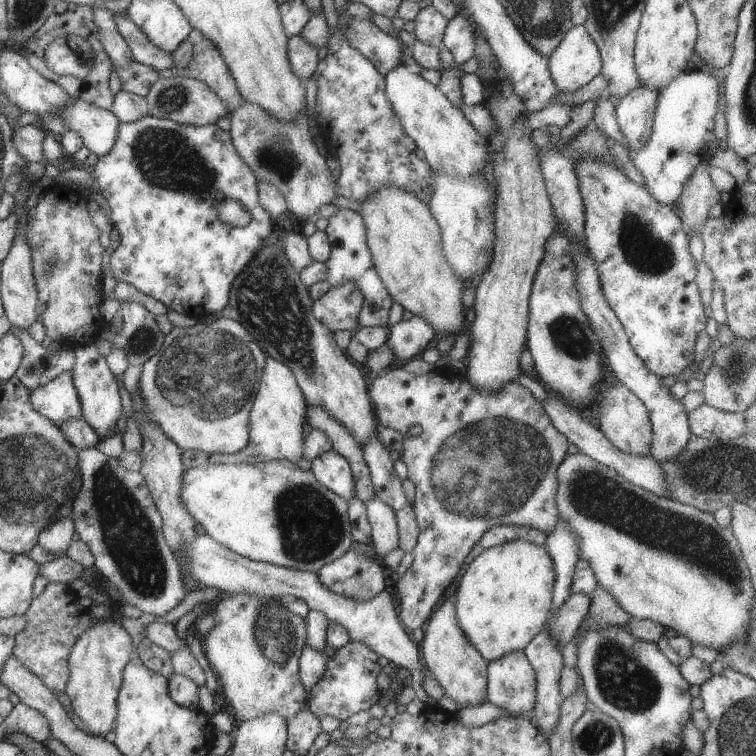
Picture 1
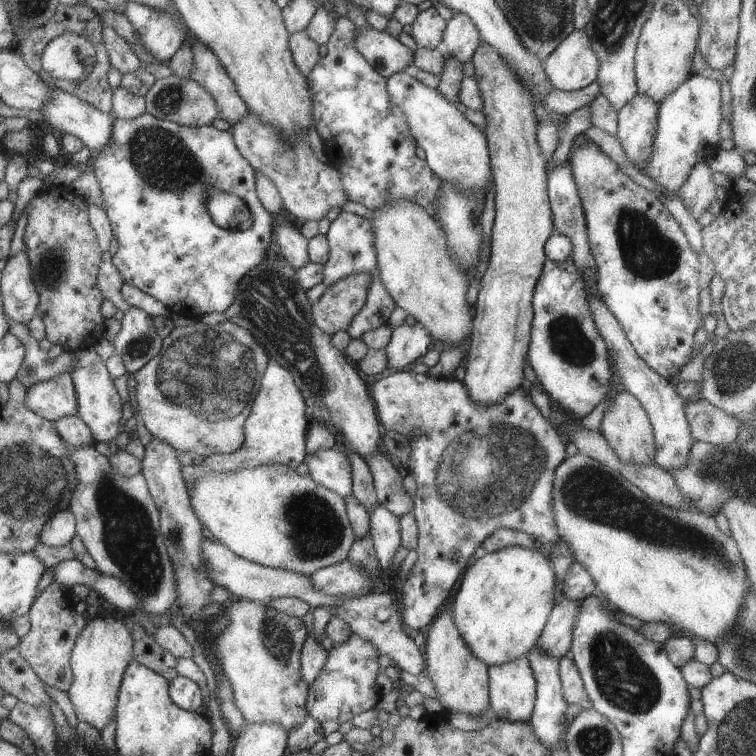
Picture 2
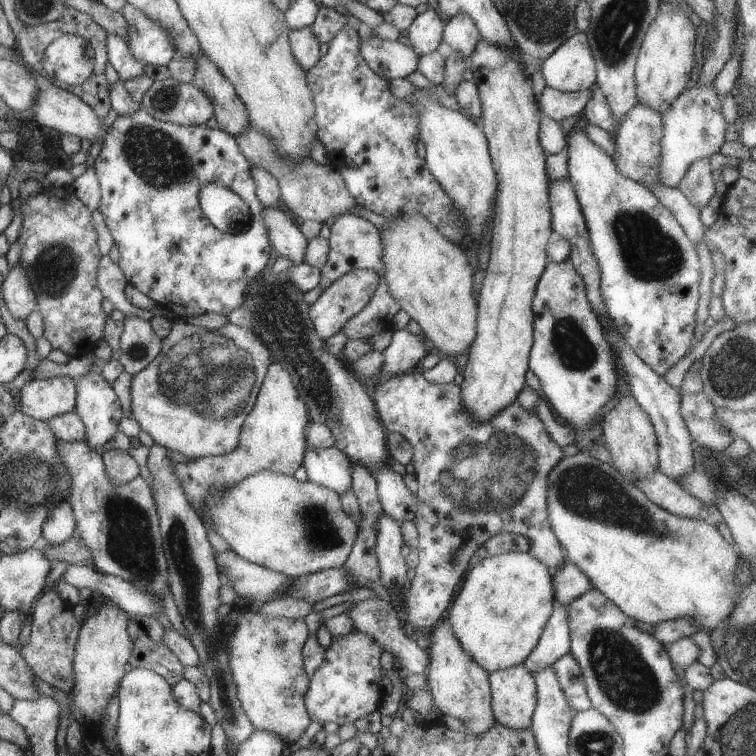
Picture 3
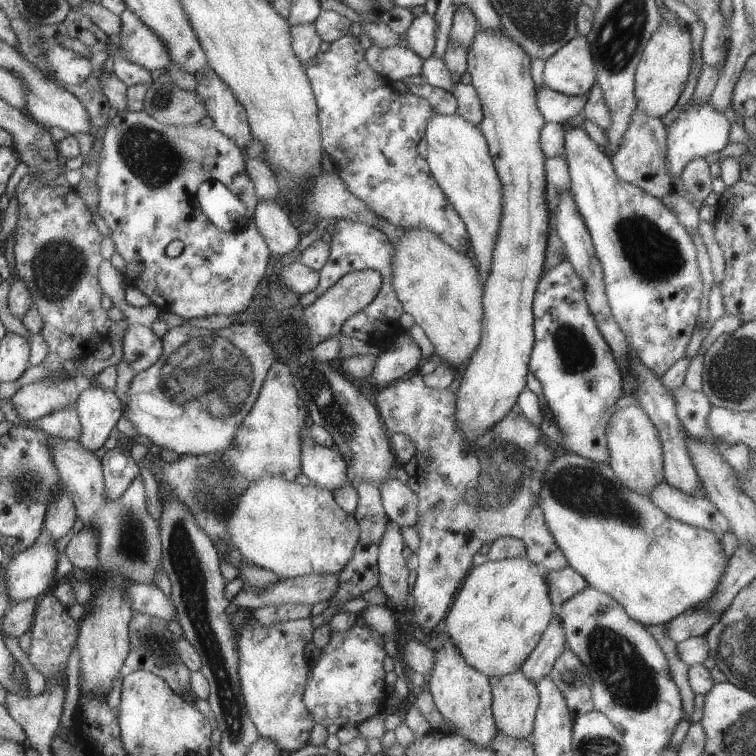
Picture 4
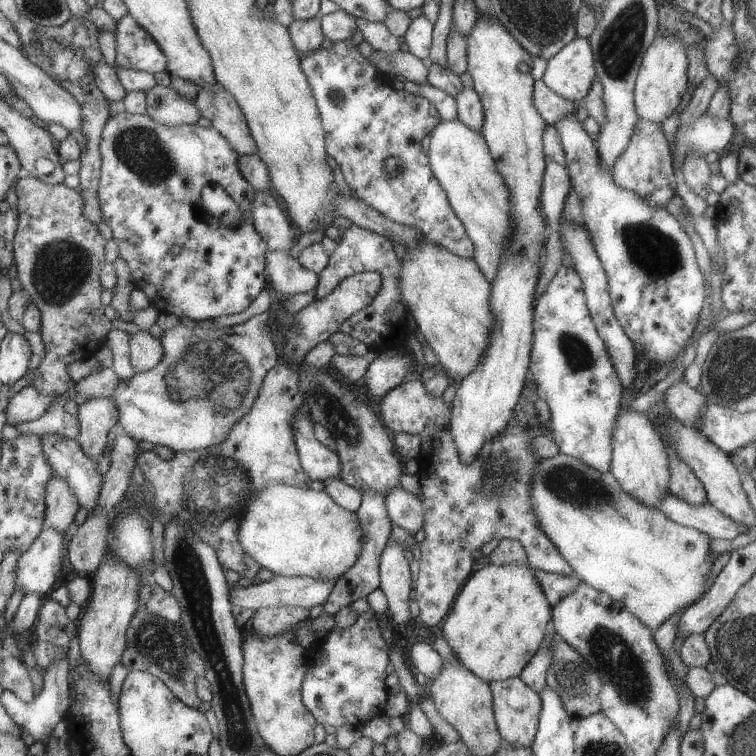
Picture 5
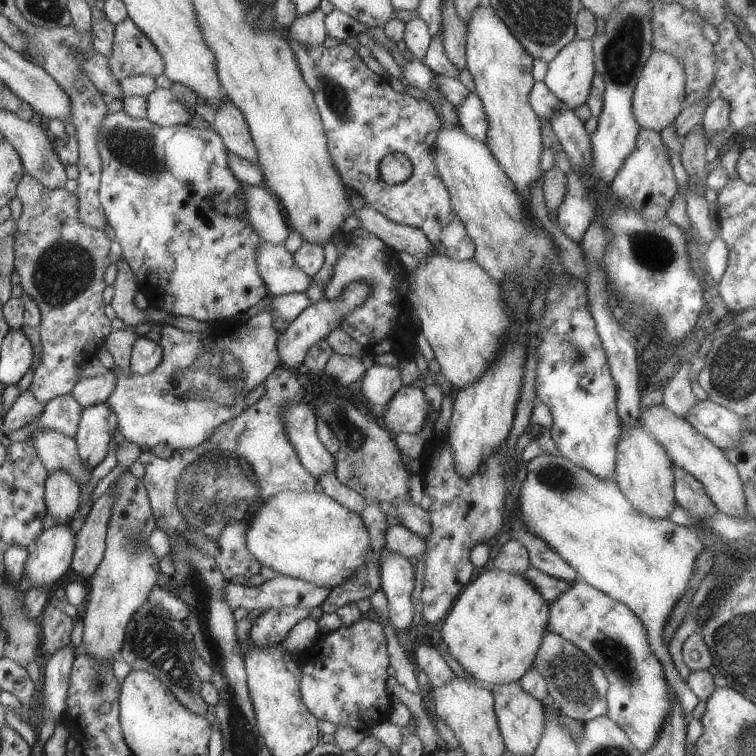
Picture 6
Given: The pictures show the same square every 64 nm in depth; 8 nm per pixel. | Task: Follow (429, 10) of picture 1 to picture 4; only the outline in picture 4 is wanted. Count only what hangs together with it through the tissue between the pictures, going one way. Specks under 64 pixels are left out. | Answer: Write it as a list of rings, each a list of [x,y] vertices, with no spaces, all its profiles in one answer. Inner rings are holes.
[[[428,12],[414,18],[410,28],[406,31],[408,46],[423,59],[430,58],[435,47],[436,31],[436,19]]]

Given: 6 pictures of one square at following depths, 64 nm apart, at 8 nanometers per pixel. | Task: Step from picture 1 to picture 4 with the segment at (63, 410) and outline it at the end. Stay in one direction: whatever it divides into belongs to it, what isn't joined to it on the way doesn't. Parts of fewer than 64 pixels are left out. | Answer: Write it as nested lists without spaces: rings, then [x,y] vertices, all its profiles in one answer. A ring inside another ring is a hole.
[[[70,377],[57,385],[47,385],[44,381],[25,385],[9,399],[22,421],[33,421],[76,404],[79,392],[76,382]]]

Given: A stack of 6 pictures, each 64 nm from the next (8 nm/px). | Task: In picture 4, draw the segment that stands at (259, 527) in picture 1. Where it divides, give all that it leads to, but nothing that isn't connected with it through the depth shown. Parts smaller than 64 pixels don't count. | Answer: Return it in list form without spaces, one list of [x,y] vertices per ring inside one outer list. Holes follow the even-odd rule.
[[[266,475],[264,478],[253,482],[249,487],[241,487],[241,496],[237,498],[237,502],[229,508],[228,512],[222,512],[224,517],[227,518],[227,531],[229,532],[233,545],[242,553],[242,556],[250,562],[252,565],[268,569],[269,571],[275,572],[280,579],[301,577],[304,575],[337,575],[339,572],[344,570],[344,567],[352,560],[355,553],[356,545],[360,540],[360,529],[353,514],[348,514],[334,498],[333,492],[324,487],[319,487],[316,484],[309,486],[303,486],[296,481],[285,481],[280,477]]]

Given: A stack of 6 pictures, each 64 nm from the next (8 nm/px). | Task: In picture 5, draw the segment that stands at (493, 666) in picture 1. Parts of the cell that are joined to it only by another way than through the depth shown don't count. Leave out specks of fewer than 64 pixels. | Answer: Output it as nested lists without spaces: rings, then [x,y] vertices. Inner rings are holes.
[[[520,677],[489,683],[493,692],[495,721],[504,743],[514,748],[532,748],[538,732],[538,719],[542,710],[540,695],[534,692]]]

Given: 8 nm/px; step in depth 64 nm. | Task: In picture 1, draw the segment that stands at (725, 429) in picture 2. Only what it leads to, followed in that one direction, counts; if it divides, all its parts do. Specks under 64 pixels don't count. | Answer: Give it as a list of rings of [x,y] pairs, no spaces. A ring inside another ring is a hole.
[[[704,402],[688,413],[689,427],[693,436],[705,439],[735,438],[748,434],[743,415],[727,413]]]

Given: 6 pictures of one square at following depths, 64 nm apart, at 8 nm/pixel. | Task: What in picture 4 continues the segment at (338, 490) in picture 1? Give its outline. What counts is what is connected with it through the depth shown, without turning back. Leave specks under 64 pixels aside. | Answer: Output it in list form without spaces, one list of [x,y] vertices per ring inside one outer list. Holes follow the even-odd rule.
[[[306,424],[301,438],[301,472],[319,487],[334,490],[348,483],[347,464],[336,448],[318,444],[308,436]]]

